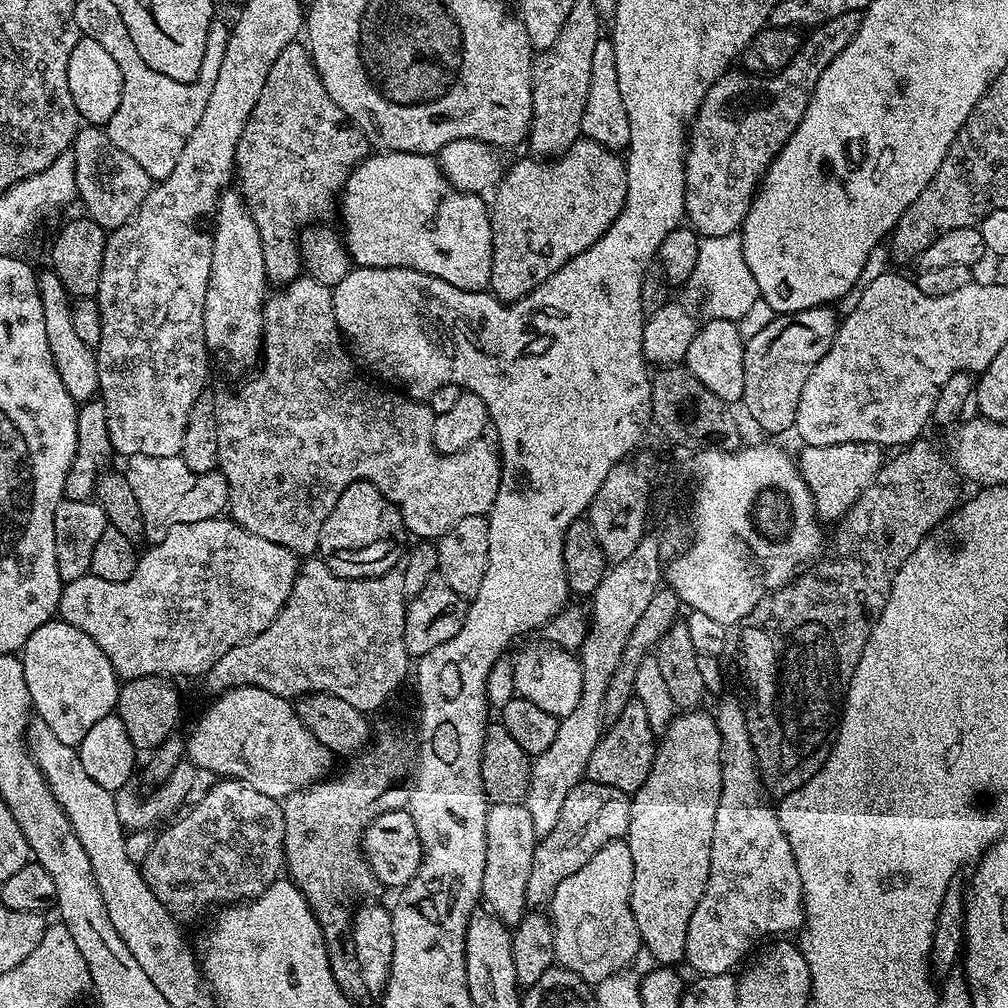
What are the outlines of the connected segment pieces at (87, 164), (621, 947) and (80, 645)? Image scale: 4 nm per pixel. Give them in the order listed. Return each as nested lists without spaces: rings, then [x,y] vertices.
[[[84,126],[76,133],[70,149],[74,158],[74,174],[76,175],[76,195],[79,203],[84,203],[87,215],[98,226],[111,230],[122,226],[135,214],[138,206],[152,189],[153,180],[130,158],[130,154],[122,154],[118,146],[110,139],[107,131],[100,126]]]
[[[615,840],[602,846],[582,870],[558,885],[550,901],[550,919],[556,926],[554,950],[559,967],[568,968],[596,986],[633,963],[642,947],[630,906],[633,882],[634,858],[630,858],[630,846],[624,840]]]
[[[59,618],[47,620],[45,624],[38,626],[38,630],[34,630],[34,634],[30,634],[22,649],[22,659],[26,690],[32,699],[35,715],[42,722],[46,722],[46,726],[54,730],[57,738],[66,742],[66,746],[76,748],[101,718],[113,715],[122,684],[110,658],[106,658],[106,654],[98,646],[98,642],[90,638],[90,634],[82,634],[82,630]]]

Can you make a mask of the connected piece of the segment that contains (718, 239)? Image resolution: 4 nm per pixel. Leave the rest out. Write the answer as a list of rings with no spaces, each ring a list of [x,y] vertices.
[[[739,233],[703,237],[699,244],[691,285],[703,290],[706,316],[711,319],[738,322],[759,300],[760,291],[754,276],[749,272]]]

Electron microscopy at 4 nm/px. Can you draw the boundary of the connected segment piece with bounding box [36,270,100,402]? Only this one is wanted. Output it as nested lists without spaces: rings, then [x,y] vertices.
[[[51,270],[41,271],[36,281],[42,298],[42,319],[46,322],[46,342],[50,342],[50,354],[54,358],[58,378],[62,378],[62,386],[66,386],[66,394],[70,394],[72,400],[83,402],[93,399],[100,390],[96,354],[93,348],[82,342],[82,338],[78,338],[78,330],[74,330],[72,300],[66,286],[62,286],[62,278]]]

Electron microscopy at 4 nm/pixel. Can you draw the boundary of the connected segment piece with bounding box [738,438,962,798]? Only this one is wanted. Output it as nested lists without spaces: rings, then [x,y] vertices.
[[[917,438],[903,450],[897,451],[900,453],[893,460],[891,457],[885,463],[876,476],[876,480],[854,501],[848,513],[840,517],[838,521],[840,529],[833,536],[831,533],[830,536],[830,548],[832,544],[833,552],[832,560],[824,560],[825,558],[817,559],[811,567],[801,571],[800,575],[792,583],[762,597],[758,602],[758,606],[754,606],[754,610],[750,610],[750,614],[739,625],[740,648],[744,651],[744,668],[748,671],[748,680],[752,683],[752,696],[756,699],[756,713],[751,713],[748,716],[748,733],[750,734],[750,742],[754,746],[756,765],[760,771],[760,783],[764,785],[769,797],[783,798],[789,796],[791,792],[798,790],[806,782],[810,782],[810,778],[814,778],[814,774],[818,774],[818,770],[822,770],[822,766],[826,762],[826,758],[836,741],[836,734],[842,715],[842,705],[846,699],[848,683],[854,674],[852,664],[858,666],[856,656],[862,658],[860,644],[866,646],[866,642],[872,633],[872,628],[886,606],[886,598],[890,598],[892,583],[902,566],[902,562],[906,562],[906,558],[910,558],[910,554],[914,554],[914,550],[919,546],[920,541],[931,533],[928,531],[931,528],[938,527],[940,523],[943,525],[953,515],[957,505],[961,503],[960,484],[962,485],[962,477],[960,473],[957,472],[956,467],[954,467],[951,460],[948,459],[941,449],[939,452],[930,441],[924,439]]]

